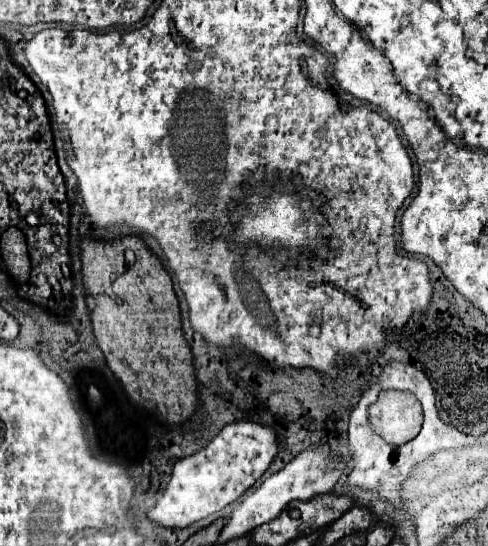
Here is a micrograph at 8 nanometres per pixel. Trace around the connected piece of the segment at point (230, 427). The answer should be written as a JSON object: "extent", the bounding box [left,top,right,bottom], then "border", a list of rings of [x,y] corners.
{"extent":[147,420,277,528],"border":[[[241,420],[227,424],[207,448],[183,458],[175,464],[173,476],[161,500],[147,512],[147,516],[167,528],[185,528],[197,520],[219,512],[223,506],[235,502],[249,490],[277,456],[277,432],[269,426]]]}

